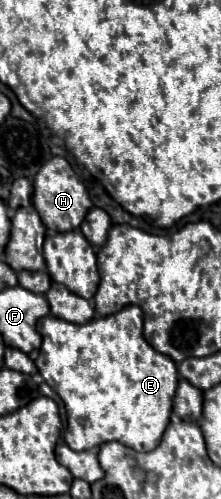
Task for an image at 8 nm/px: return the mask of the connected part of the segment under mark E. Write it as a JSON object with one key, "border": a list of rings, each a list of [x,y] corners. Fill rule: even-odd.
{"border":[[[124,306],[116,314],[94,318],[86,324],[72,324],[56,316],[46,316],[38,322],[42,346],[40,356],[36,358],[36,368],[66,406],[68,428],[64,440],[72,450],[90,450],[110,440],[116,440],[136,452],[148,452],[158,446],[164,428],[170,422],[178,370],[170,356],[156,352],[144,340],[142,322],[140,306]]]}

